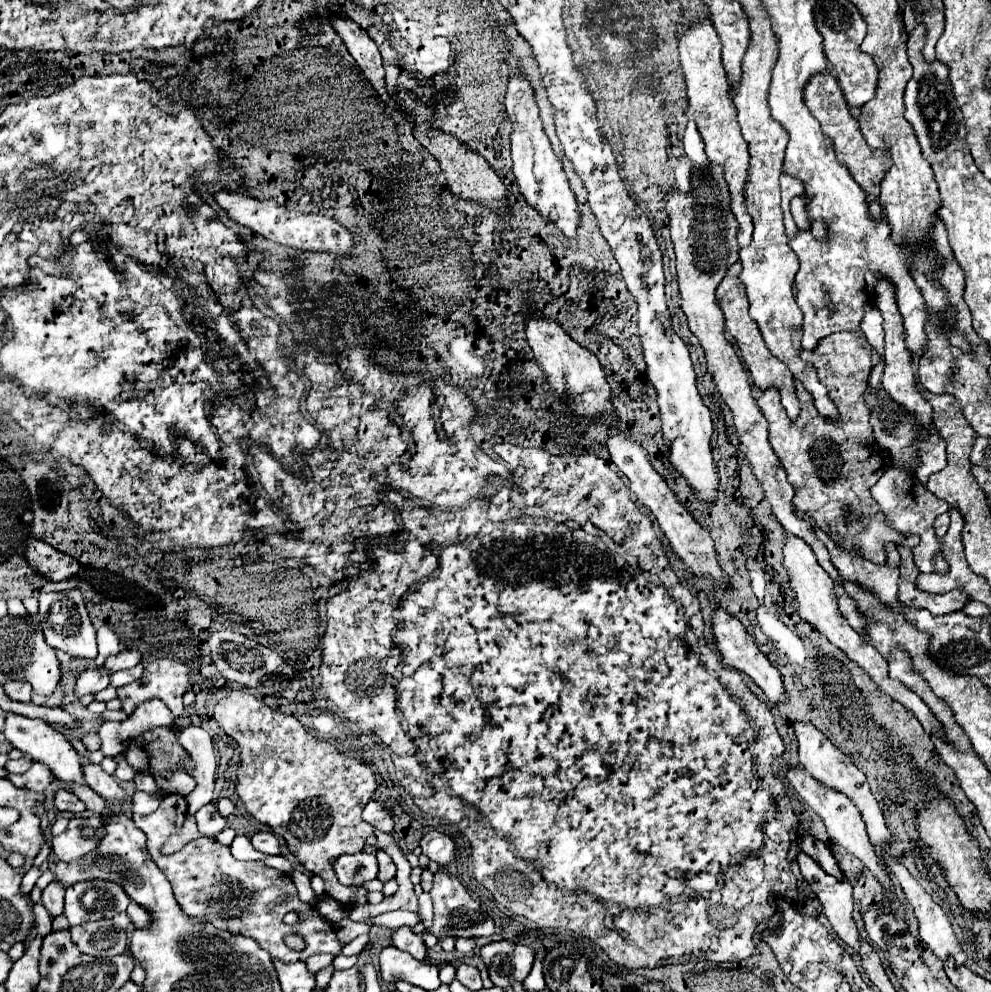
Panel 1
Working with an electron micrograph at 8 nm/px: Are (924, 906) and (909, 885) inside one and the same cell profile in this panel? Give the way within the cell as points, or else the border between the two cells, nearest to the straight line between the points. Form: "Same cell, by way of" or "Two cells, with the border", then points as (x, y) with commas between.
Same cell, by way of (921, 895)

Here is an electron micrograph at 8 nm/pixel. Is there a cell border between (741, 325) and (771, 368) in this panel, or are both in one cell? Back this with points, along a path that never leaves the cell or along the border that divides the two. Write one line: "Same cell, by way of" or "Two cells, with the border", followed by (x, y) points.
Same cell, by way of (762, 353)

